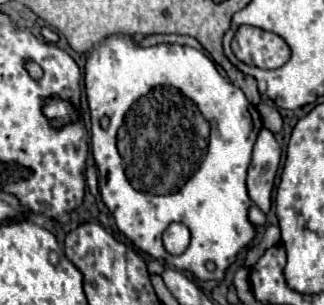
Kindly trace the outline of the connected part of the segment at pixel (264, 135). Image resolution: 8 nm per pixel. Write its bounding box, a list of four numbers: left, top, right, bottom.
[248,128,282,212]

